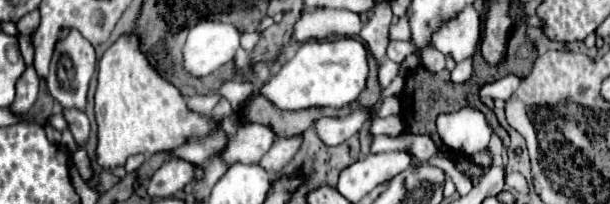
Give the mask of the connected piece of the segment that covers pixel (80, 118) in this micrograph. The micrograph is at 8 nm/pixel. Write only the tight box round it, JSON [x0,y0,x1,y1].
[65,109,91,143]

